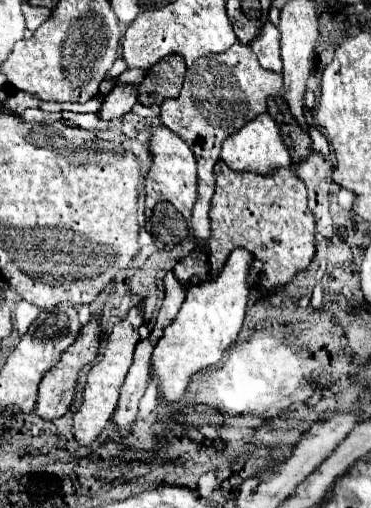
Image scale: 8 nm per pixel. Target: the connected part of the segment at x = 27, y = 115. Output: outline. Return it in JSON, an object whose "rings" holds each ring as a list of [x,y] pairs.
{"rings":[[[29,108],[21,117],[29,122],[61,121],[63,119],[59,112],[50,113],[41,111],[39,108]]]}

